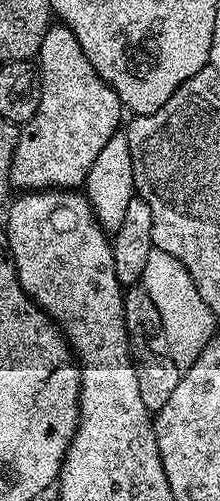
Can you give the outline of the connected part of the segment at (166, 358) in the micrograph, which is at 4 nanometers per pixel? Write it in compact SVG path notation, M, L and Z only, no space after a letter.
M141 286L127 287L122 301L126 311L130 354L134 357L137 370L140 398L143 399L146 409L157 412L163 408L171 398L173 391L176 390L182 370L176 366L175 360L165 350L165 341L161 334L160 310L156 310L156 302L152 302L152 298L148 298L145 288Z

